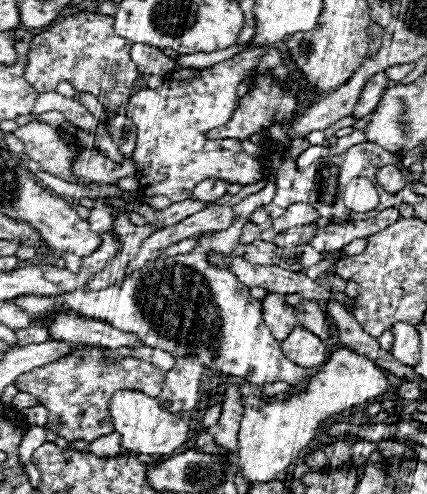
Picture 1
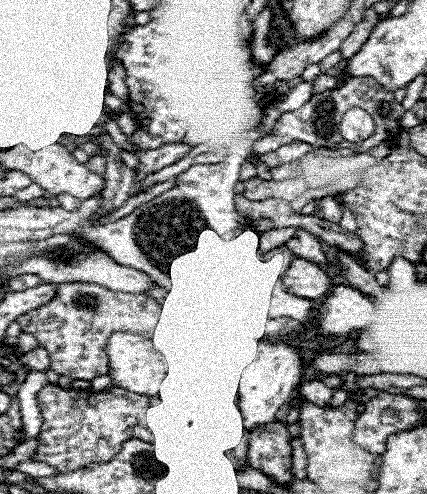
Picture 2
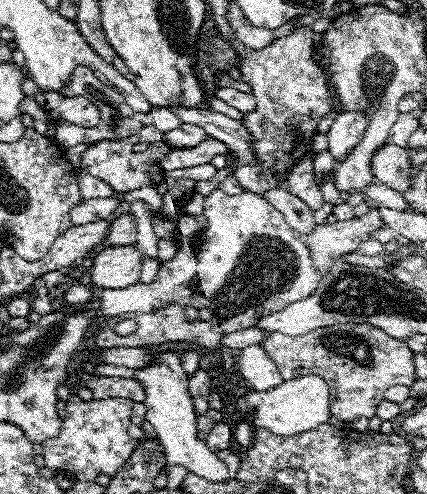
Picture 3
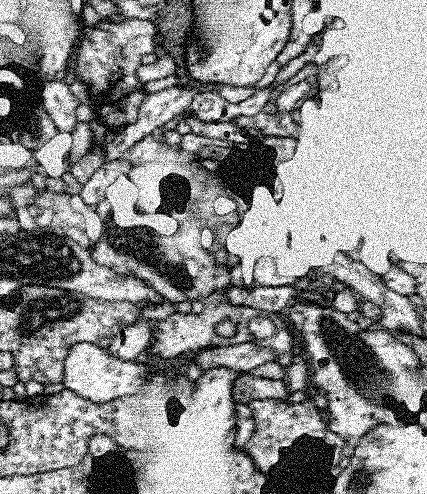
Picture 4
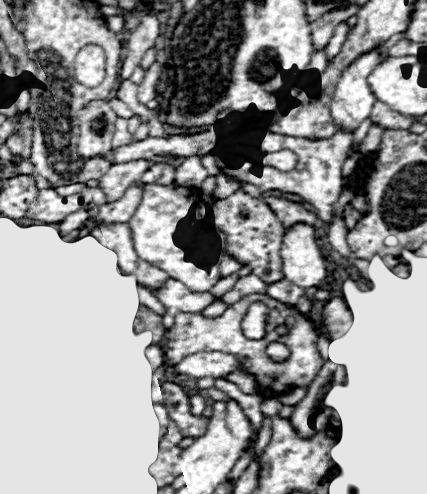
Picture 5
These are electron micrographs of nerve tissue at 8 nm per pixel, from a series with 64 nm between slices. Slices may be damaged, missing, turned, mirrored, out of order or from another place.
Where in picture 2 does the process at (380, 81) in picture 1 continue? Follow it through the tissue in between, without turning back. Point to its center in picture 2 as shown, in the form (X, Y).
(359, 36)

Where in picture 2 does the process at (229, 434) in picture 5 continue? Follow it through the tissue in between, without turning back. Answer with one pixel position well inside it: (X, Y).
(269, 375)

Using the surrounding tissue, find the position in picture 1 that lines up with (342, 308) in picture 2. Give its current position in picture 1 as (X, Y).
(343, 375)

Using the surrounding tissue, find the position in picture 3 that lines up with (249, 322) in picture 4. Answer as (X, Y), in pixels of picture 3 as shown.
(138, 323)

